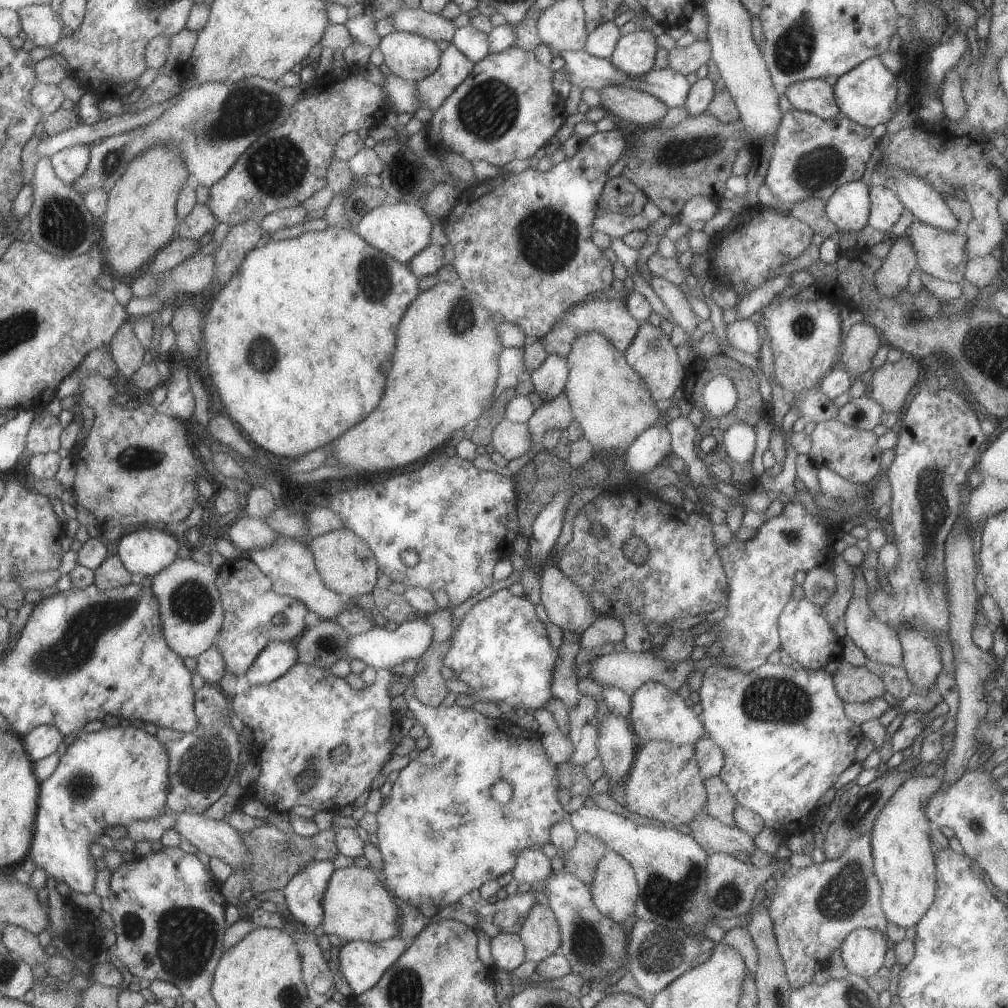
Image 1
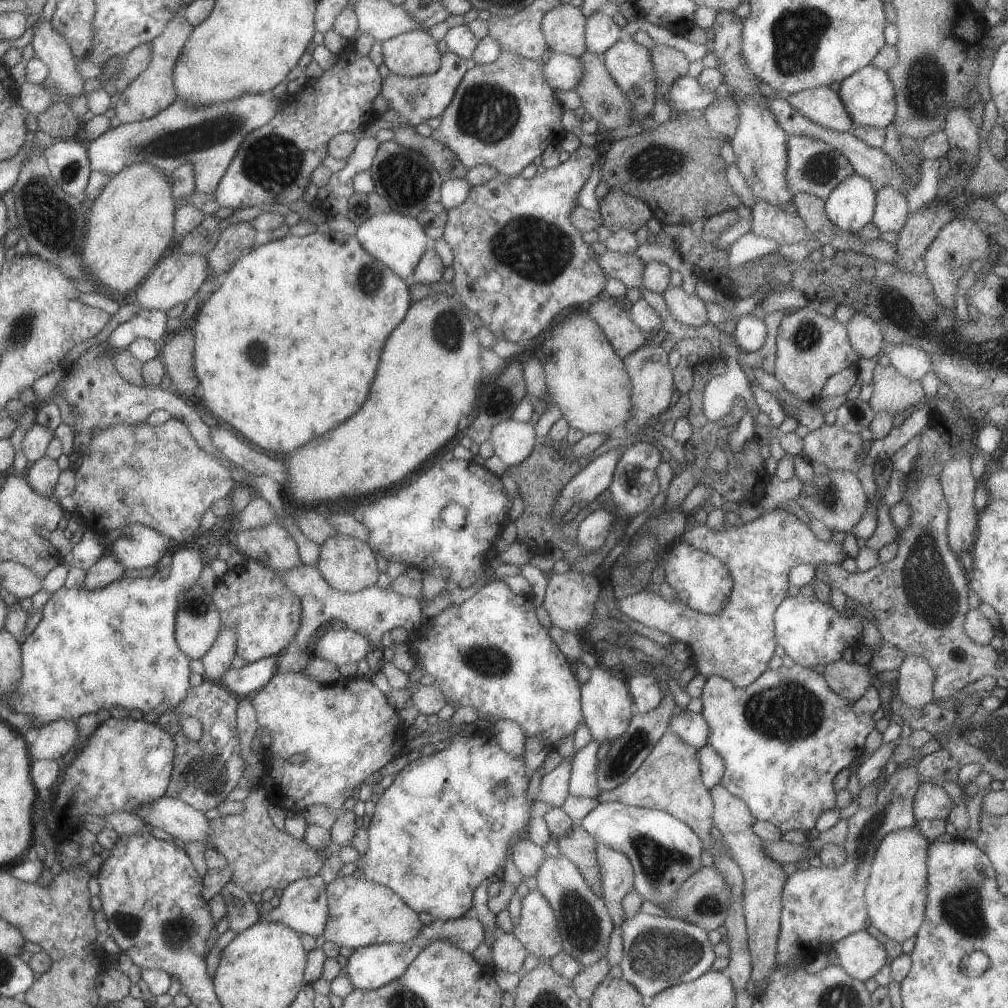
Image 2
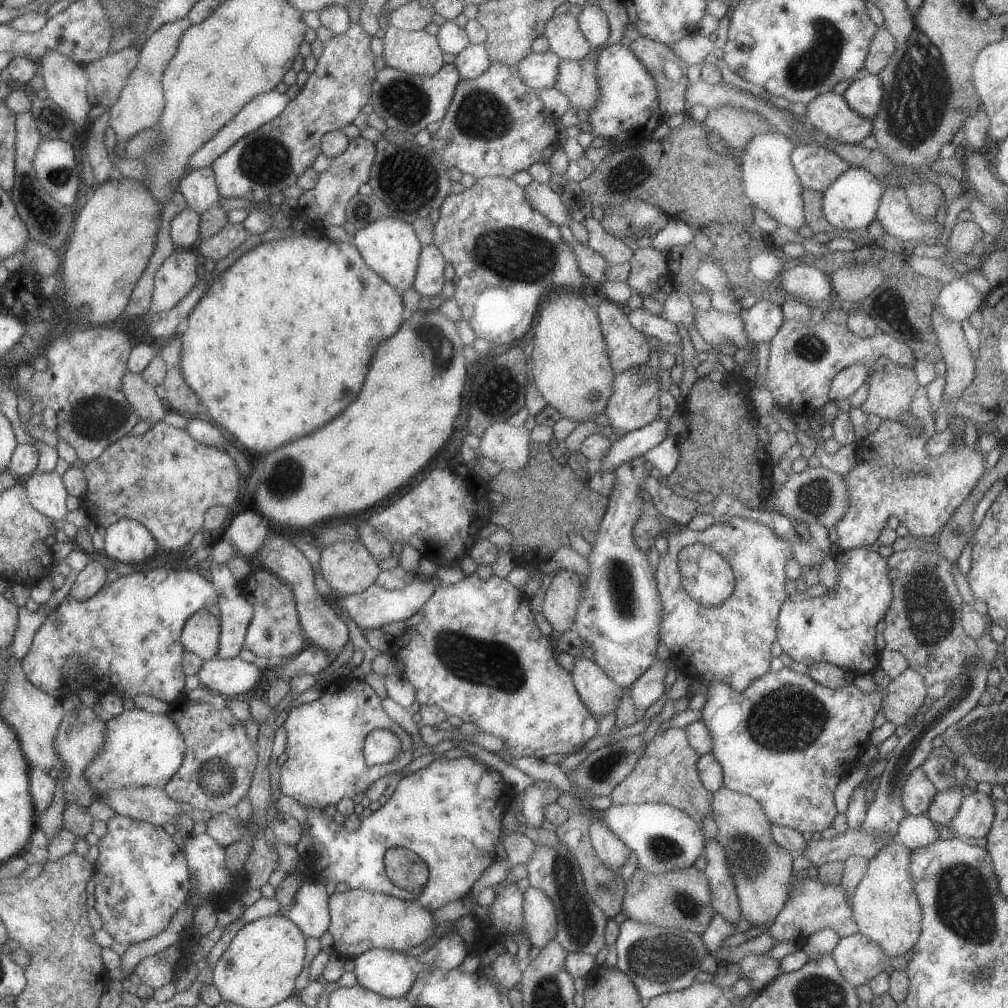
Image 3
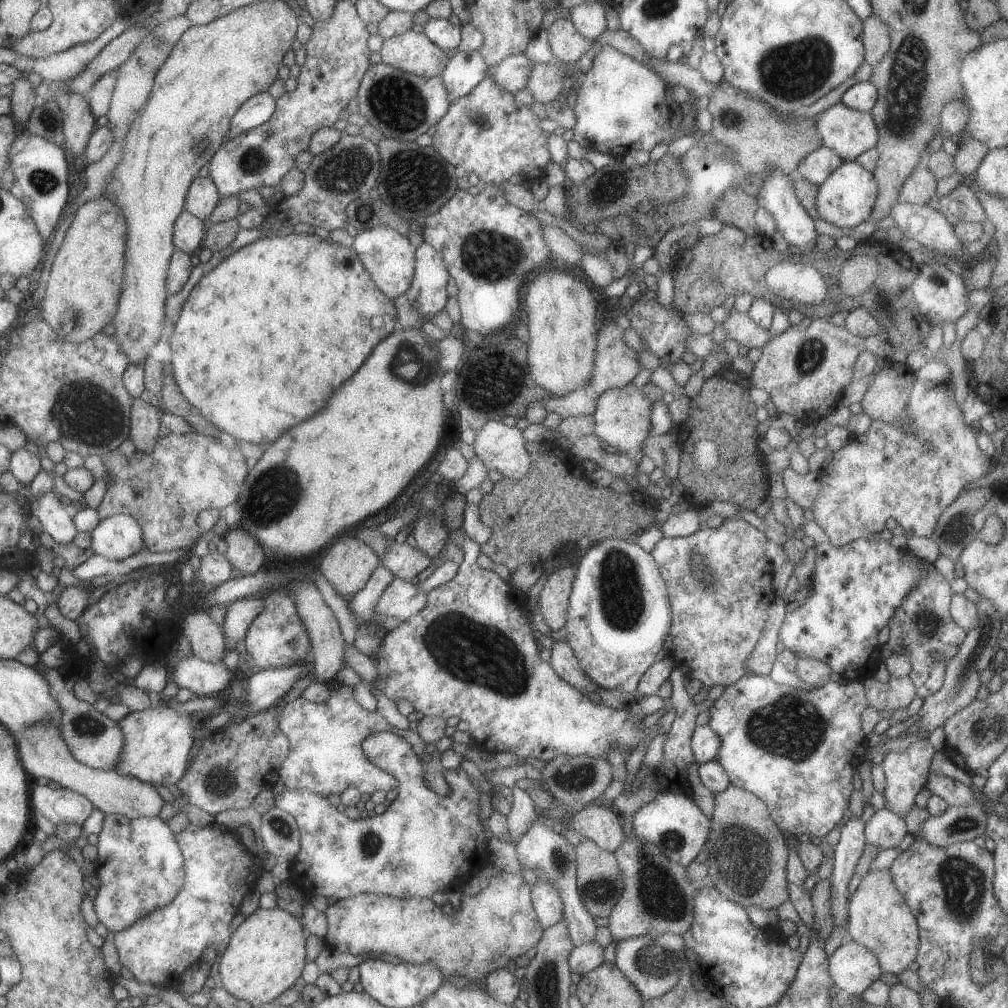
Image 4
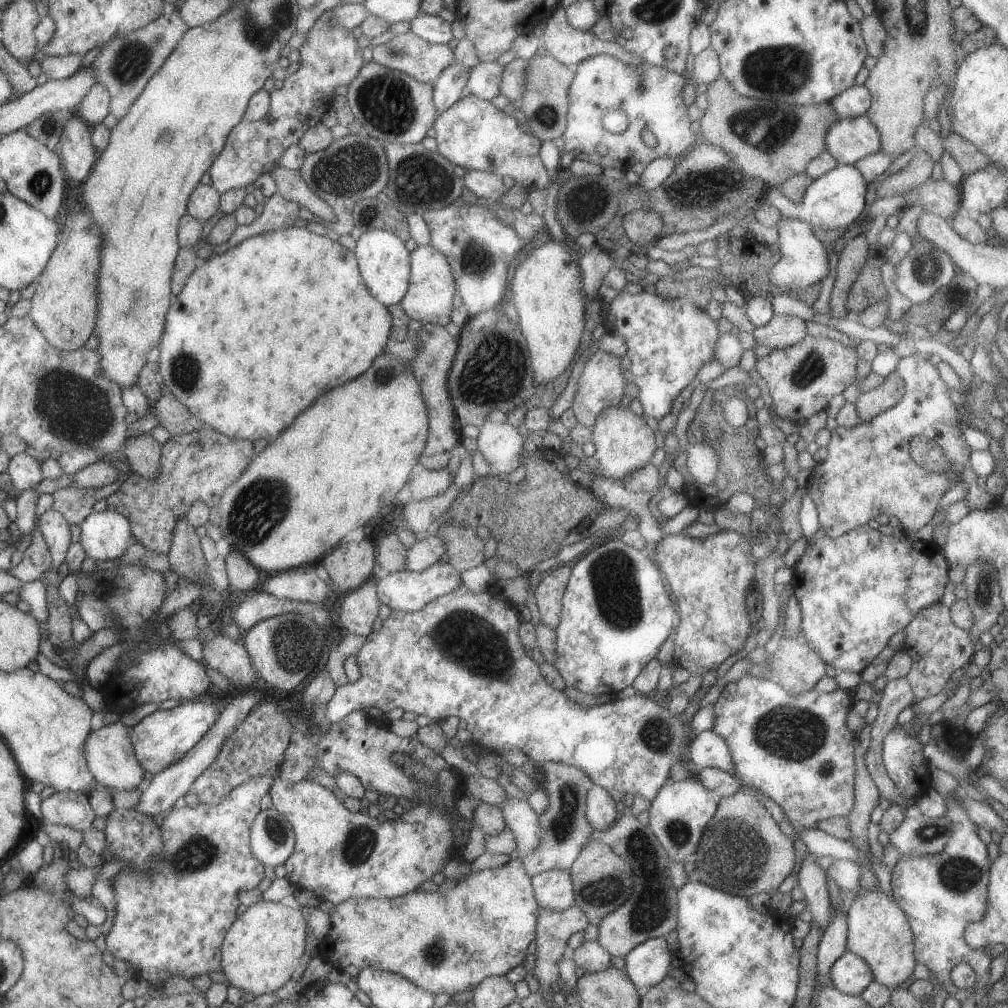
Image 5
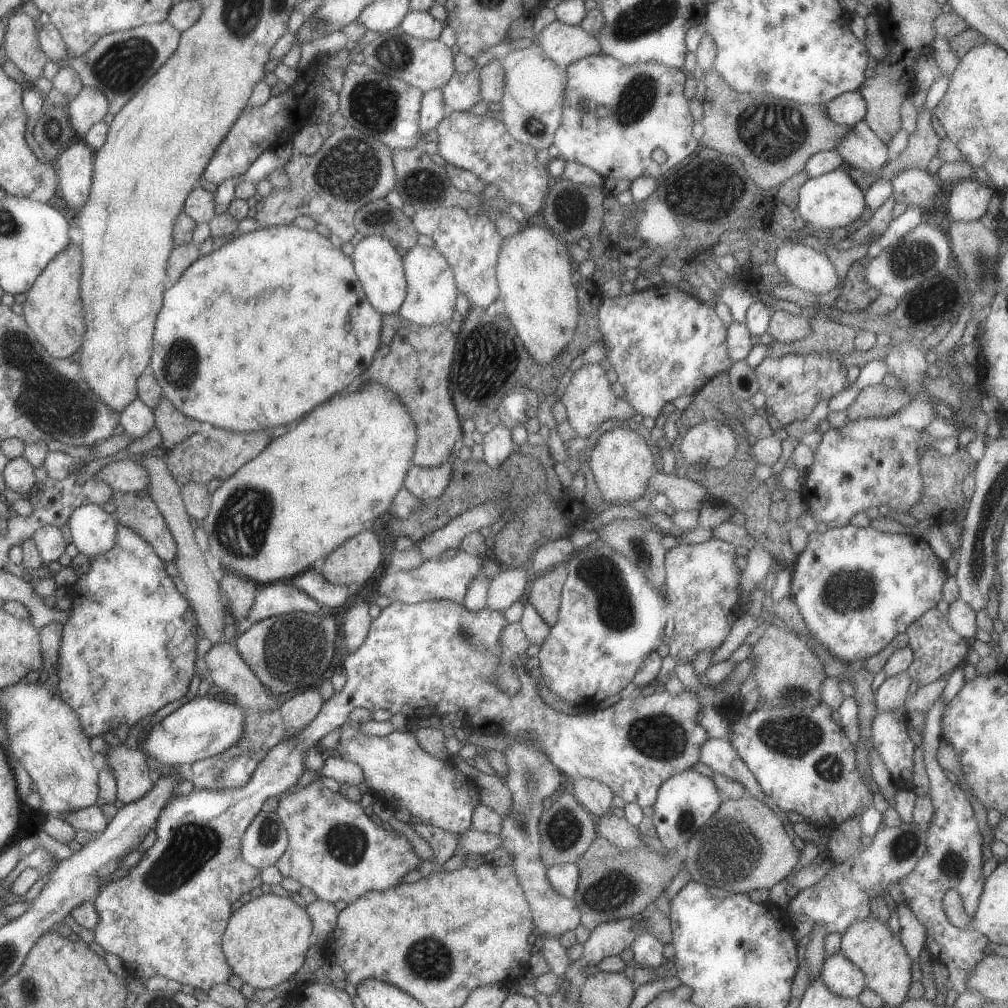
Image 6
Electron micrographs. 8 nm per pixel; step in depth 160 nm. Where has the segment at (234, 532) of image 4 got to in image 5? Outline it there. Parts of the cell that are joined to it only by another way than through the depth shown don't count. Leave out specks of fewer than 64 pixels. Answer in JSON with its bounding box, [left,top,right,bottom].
[224,550,262,594]

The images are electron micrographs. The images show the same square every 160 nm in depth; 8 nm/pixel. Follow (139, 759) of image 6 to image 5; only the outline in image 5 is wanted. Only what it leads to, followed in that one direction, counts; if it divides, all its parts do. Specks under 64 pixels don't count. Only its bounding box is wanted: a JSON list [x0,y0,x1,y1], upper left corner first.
[82,721,144,790]

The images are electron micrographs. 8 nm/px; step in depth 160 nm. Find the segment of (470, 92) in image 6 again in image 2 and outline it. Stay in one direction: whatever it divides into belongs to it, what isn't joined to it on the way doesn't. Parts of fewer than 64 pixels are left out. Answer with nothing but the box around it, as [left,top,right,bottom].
[543,53,582,90]

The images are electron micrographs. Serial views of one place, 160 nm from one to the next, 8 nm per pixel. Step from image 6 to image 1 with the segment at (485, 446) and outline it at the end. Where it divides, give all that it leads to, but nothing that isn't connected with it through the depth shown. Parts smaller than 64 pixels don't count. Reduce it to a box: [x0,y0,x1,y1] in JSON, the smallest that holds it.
[491,418,531,461]

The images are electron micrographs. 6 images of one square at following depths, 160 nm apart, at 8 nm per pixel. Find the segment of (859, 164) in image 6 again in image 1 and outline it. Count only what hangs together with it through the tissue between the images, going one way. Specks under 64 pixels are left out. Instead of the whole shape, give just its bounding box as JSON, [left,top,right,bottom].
[782,78,840,119]

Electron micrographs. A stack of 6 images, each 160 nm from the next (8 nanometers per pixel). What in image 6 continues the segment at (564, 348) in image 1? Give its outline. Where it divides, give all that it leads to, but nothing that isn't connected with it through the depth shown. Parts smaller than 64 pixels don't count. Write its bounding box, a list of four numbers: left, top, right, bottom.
[559,363,634,437]

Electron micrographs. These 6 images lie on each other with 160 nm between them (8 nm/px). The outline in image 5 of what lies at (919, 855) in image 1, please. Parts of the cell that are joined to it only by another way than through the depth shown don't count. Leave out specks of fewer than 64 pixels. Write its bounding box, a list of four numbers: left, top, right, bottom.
[846,884,916,989]

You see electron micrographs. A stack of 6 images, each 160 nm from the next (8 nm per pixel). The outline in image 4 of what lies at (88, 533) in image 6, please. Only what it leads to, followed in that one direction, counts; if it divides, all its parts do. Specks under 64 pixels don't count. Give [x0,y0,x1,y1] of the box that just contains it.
[89,513,144,560]

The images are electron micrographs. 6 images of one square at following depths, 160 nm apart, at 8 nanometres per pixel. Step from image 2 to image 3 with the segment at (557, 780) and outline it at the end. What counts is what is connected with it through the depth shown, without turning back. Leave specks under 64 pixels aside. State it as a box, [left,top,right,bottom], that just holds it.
[520,781,560,827]

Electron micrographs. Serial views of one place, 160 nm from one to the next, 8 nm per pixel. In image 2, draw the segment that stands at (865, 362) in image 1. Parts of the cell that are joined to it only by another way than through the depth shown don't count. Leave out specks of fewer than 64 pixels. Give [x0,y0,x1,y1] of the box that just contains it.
[846,313,884,358]

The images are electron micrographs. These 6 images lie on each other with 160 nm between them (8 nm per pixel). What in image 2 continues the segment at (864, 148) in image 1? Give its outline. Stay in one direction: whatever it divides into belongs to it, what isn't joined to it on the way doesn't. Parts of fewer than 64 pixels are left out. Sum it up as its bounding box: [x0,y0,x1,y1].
[786,134,854,199]

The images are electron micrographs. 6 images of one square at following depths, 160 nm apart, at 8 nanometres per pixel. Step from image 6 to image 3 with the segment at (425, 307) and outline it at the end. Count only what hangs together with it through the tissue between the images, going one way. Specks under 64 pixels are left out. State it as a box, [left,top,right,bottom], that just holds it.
[411,245,446,299]

